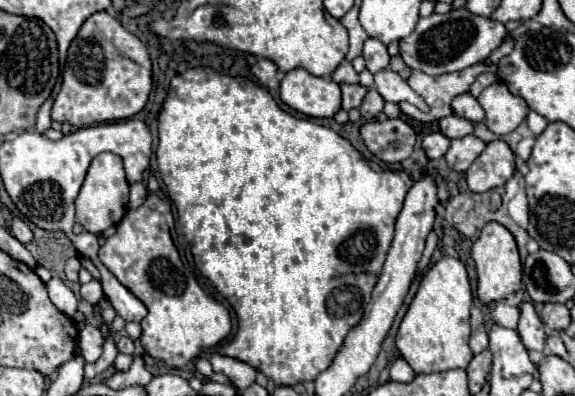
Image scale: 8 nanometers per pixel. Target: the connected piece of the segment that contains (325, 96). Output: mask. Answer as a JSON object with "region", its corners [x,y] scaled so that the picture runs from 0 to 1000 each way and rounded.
{"region":[[[530,174],[503,179],[489,205],[489,255],[534,295],[579,295],[593,275],[590,210],[548,194]]]}

